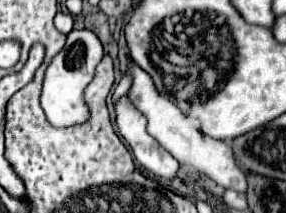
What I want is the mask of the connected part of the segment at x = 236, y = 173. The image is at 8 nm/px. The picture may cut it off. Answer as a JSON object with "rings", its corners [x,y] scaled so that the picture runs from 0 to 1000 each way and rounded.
{"rings":[[[451,296],[451,315],[465,343],[465,399],[451,418],[451,455],[465,465],[479,512],[500,521],[500,540],[514,549],[521,634],[535,634],[612,746],[626,746],[626,765],[661,765],[675,793],[689,793],[696,812],[717,812],[738,850],[752,850],[780,887],[822,887],[850,906],[864,887],[857,803],[822,756],[815,700],[787,662],[766,662],[745,643],[731,653],[731,634],[703,615],[703,577],[689,559],[661,559],[633,540],[633,521],[612,502],[598,465],[577,465],[570,446],[549,437],[528,362],[507,333],[493,333],[472,296]]]}

